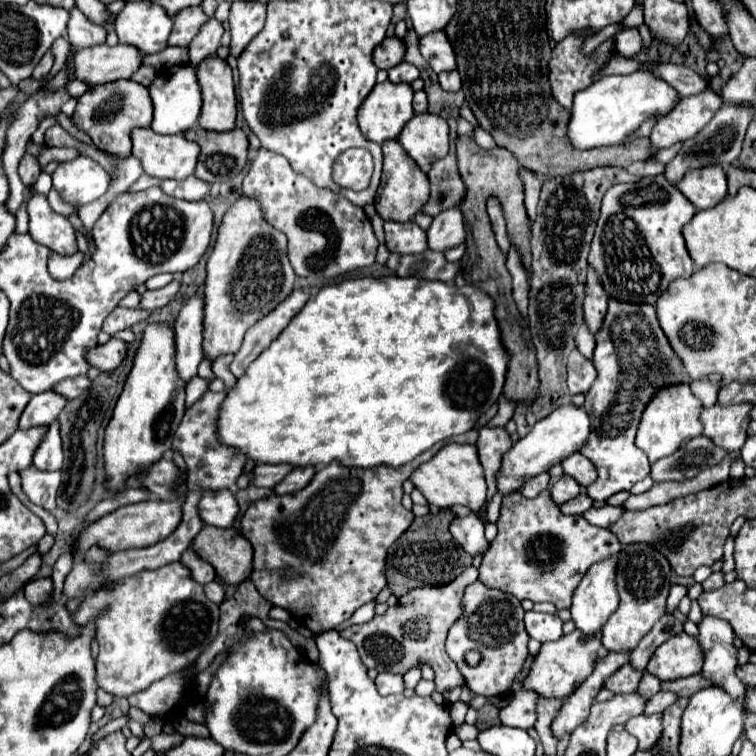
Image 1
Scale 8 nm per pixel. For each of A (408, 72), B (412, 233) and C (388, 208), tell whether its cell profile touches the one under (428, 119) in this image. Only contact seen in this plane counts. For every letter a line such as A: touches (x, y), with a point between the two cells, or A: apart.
A: apart
B: apart
C: touches (410, 156)

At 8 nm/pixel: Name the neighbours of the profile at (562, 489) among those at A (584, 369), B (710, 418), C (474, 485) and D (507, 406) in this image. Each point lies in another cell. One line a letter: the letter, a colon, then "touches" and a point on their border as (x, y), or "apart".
A: apart
B: apart
C: apart
D: apart

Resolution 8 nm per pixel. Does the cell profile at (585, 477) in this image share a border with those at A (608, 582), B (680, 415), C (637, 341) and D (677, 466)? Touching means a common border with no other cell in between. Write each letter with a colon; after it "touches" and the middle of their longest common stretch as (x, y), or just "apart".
A: apart
B: apart
C: touches (593, 466)
D: apart

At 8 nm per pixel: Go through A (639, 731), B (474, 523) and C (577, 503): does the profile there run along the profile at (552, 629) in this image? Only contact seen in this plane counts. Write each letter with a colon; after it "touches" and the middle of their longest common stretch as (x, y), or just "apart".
A: apart
B: apart
C: apart

